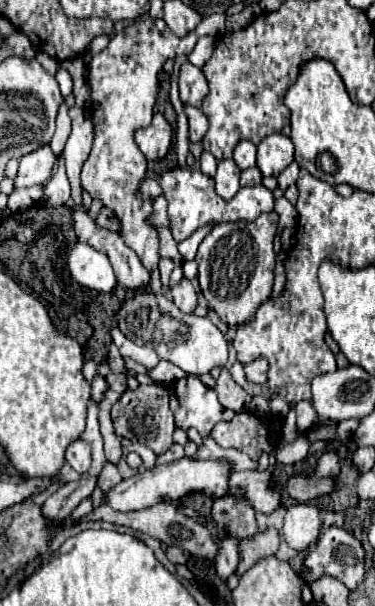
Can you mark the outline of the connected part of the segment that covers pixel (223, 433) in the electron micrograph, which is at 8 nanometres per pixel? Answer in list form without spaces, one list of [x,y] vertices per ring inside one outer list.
[[[250,412],[236,414],[228,422],[218,422],[210,436],[222,446],[222,448],[238,448],[246,452],[252,460],[260,458],[260,452],[272,450],[272,436],[264,420],[256,418]]]

